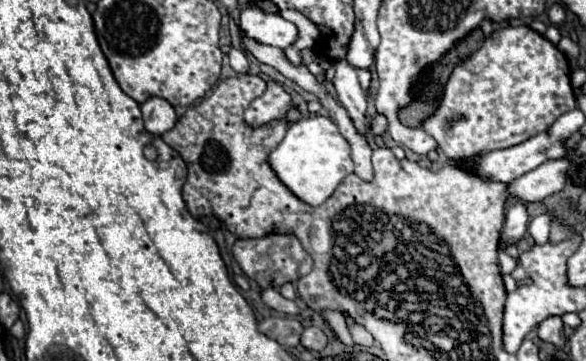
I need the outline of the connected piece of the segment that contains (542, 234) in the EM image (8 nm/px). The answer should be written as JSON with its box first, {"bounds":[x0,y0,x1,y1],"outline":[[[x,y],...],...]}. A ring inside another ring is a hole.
{"bounds":[528,211,552,241],"outline":[[[546,211],[546,213],[542,213],[542,215],[538,215],[538,217],[534,217],[534,219],[530,221],[528,231],[532,231],[532,237],[534,237],[536,241],[548,241],[550,223],[552,223],[552,213]]]}

